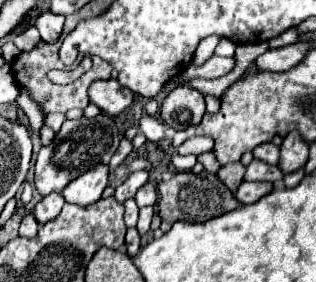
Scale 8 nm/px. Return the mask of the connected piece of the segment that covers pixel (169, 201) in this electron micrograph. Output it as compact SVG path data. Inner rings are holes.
M178 172L170 180L162 180L158 184L160 192L160 216L162 216L162 232L168 232L174 222L184 220L184 222L206 222L210 218L216 218L224 212L230 212L238 208L240 204L236 202L234 194L216 178L216 174L194 174L194 172ZM204 202L208 202L204 210Z

